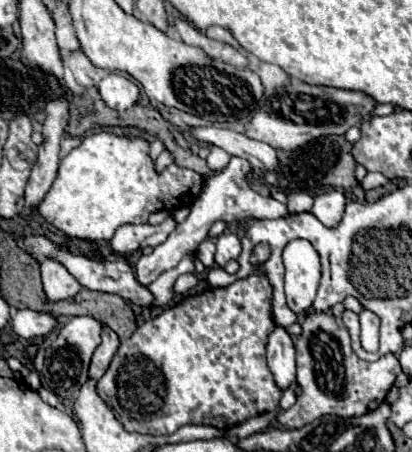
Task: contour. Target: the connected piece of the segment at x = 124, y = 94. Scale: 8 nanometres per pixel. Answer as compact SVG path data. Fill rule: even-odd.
M109 74L107 78L103 78L97 84L97 88L99 88L99 94L101 94L103 102L117 112L123 112L123 110L131 108L139 100L137 84L127 80L121 74Z

